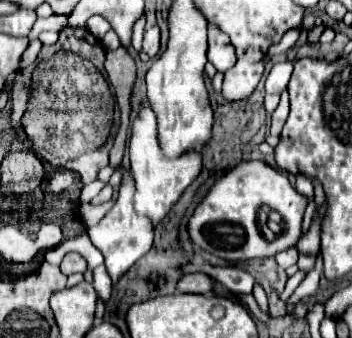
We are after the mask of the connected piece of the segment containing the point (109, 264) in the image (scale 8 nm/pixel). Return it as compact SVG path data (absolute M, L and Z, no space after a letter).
M122 169L122 173L124 173L124 179L122 179L122 187L120 187L120 195L118 195L116 205L112 207L112 211L108 211L108 215L96 227L92 227L88 231L92 245L104 255L104 265L106 265L106 271L112 279L112 285L116 285L120 281L120 277L124 273L128 273L128 269L150 251L152 241L154 241L152 225L142 215L136 215L136 211L132 207L134 179L126 169Z

